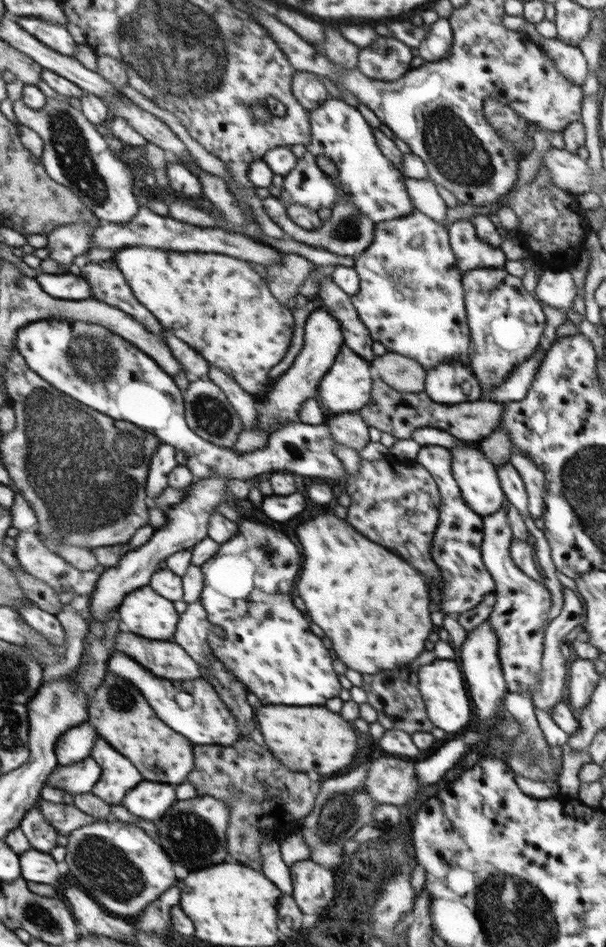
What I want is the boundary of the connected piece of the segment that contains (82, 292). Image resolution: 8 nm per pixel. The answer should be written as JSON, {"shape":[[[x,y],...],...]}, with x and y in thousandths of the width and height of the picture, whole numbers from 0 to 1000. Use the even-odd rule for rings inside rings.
{"shape":[[[114,287],[104,289],[64,288],[61,297],[68,300],[71,307],[89,315],[117,318],[157,316],[153,305],[144,296]]]}

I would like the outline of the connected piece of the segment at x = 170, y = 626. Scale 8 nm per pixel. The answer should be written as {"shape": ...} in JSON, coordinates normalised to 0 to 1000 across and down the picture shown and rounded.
{"shape":[[[248,617],[216,625],[196,640],[201,656],[211,661],[210,665],[249,676],[285,676],[285,669],[294,666],[297,648],[289,644],[285,635],[266,629]]]}

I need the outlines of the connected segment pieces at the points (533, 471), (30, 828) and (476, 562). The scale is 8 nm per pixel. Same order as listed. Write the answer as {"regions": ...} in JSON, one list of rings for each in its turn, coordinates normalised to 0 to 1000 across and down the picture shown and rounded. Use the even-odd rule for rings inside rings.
{"regions":[[[[843,472],[837,487],[860,504],[870,523],[870,539],[878,548],[898,543],[898,498],[860,474]]],[[[56,852],[48,856],[33,873],[48,885],[54,897],[81,901],[94,893],[94,875],[81,870],[68,853]]],[[[695,471],[685,487],[713,503],[723,517],[723,549],[713,564],[710,588],[726,604],[726,625],[731,634],[728,644],[731,648],[756,650],[779,644],[785,638],[795,636],[799,629],[815,623],[815,611],[797,596],[794,586],[799,568],[795,546],[764,528],[756,511],[744,501],[743,490],[748,487],[741,474],[728,471]]]]}

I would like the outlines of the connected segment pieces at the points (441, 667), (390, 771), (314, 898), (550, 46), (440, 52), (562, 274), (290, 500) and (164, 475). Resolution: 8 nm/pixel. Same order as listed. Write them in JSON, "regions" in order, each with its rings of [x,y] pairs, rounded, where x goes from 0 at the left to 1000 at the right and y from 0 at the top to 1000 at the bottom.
{"regions":[[[[718,696],[711,701],[686,703],[690,728],[698,738],[708,760],[718,768],[741,775],[764,771],[777,760],[777,743],[771,737],[771,729],[764,724],[764,715],[757,703],[744,697]]],[[[644,798],[614,803],[606,810],[599,834],[629,849],[663,851],[691,836],[683,806]]],[[[510,906],[487,910],[479,921],[495,960],[503,965],[533,966],[553,948],[553,923]]],[[[919,40],[894,41],[894,54],[913,63],[917,73],[957,92],[970,75],[967,63],[949,48],[932,48]]],[[[723,19],[710,26],[710,33],[688,49],[691,60],[701,67],[715,67],[738,60],[738,53],[746,48],[746,32],[739,20]]],[[[899,284],[896,291],[886,295],[883,314],[891,322],[906,323],[936,329],[944,325],[949,303],[939,287]]],[[[497,518],[485,520],[477,524],[444,523],[434,525],[431,539],[437,544],[459,552],[477,551],[507,536],[508,525]]],[[[267,468],[249,485],[248,502],[244,503],[243,520],[246,527],[259,526],[269,517],[281,513],[281,501],[295,492],[292,488],[292,473]]]]}

